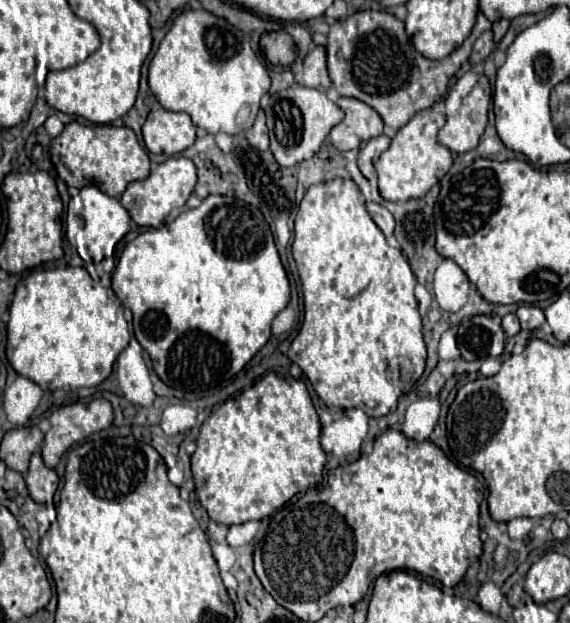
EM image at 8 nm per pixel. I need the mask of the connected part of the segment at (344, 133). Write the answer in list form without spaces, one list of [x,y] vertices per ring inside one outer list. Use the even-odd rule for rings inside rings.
[[[340,97],[336,103],[346,113],[346,117],[330,131],[330,143],[338,151],[358,149],[362,141],[382,135],[384,123],[370,105],[352,97]]]

